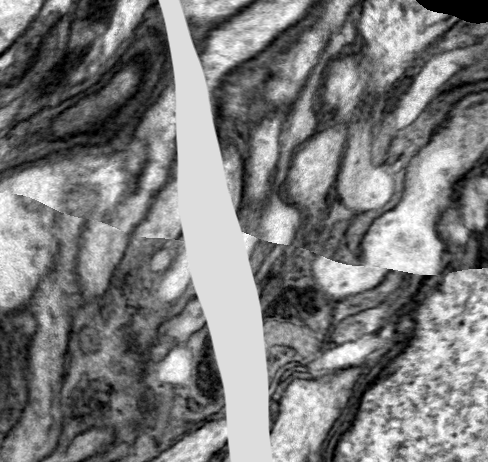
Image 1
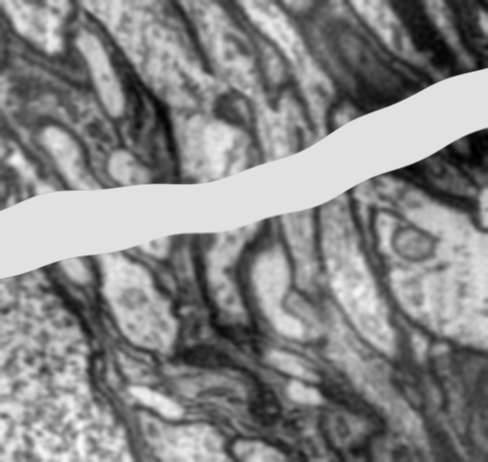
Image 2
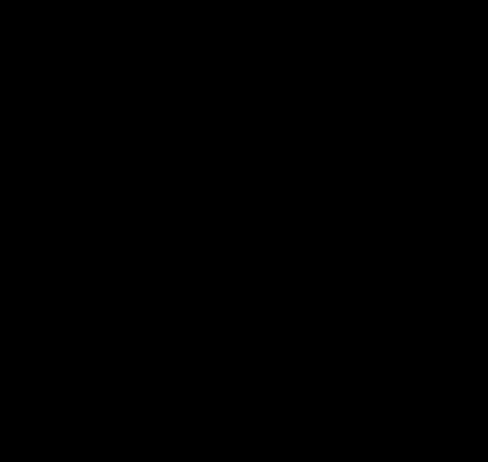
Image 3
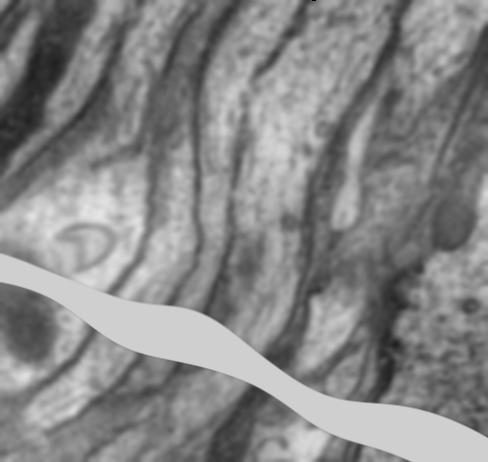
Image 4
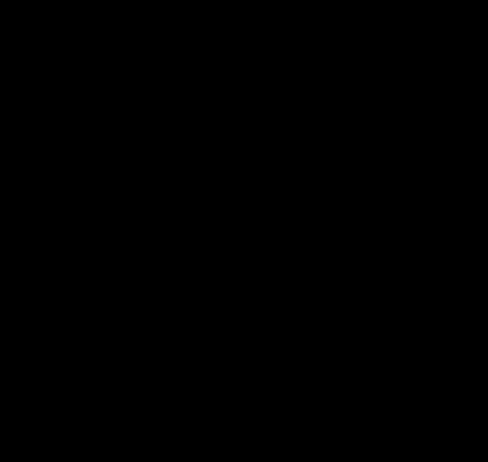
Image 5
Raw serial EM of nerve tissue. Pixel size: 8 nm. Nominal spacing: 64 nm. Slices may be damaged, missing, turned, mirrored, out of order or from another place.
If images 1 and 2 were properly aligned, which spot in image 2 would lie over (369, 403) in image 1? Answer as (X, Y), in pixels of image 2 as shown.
(121, 439)

